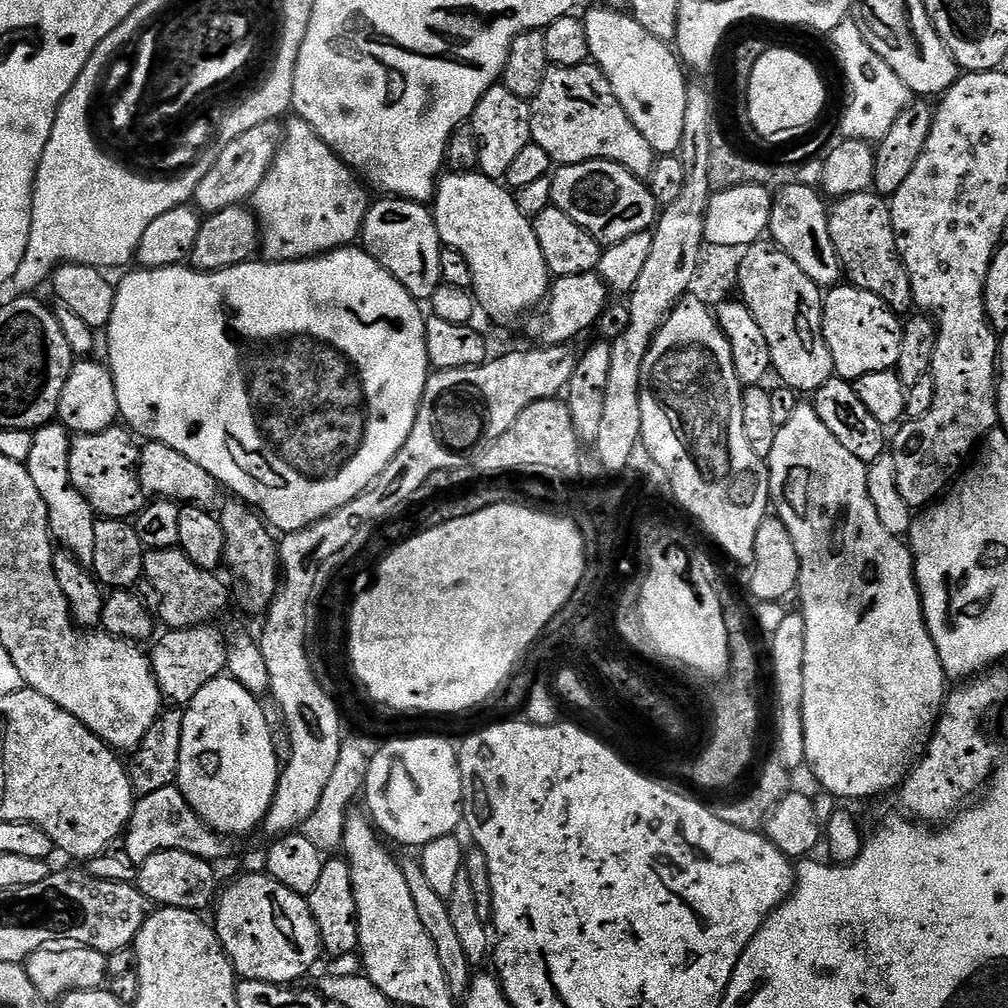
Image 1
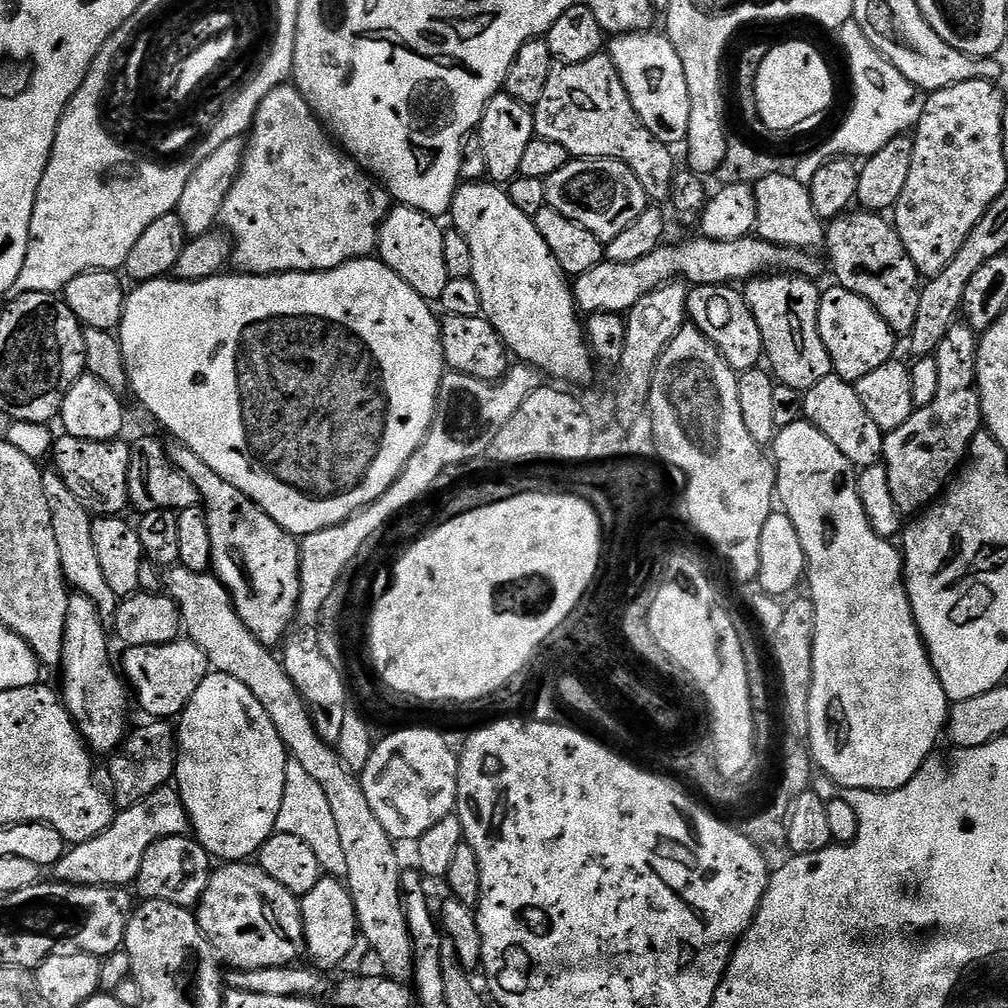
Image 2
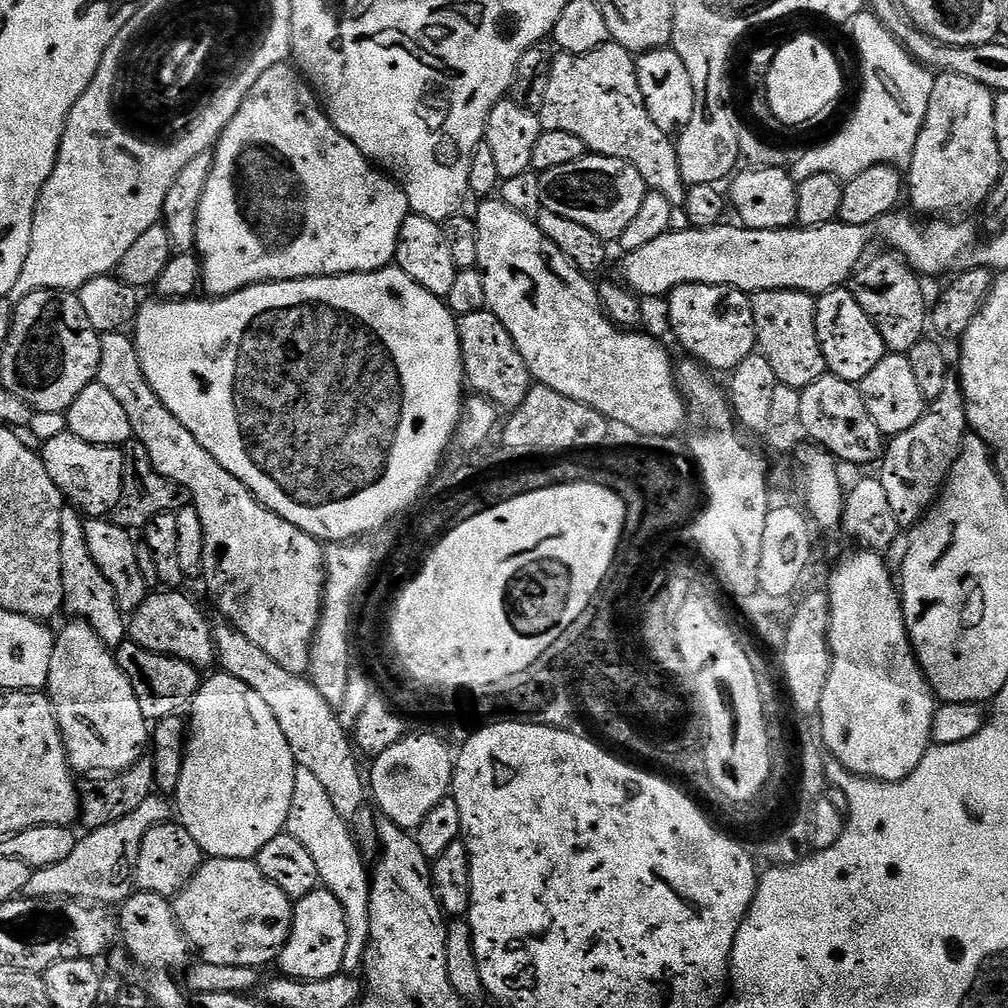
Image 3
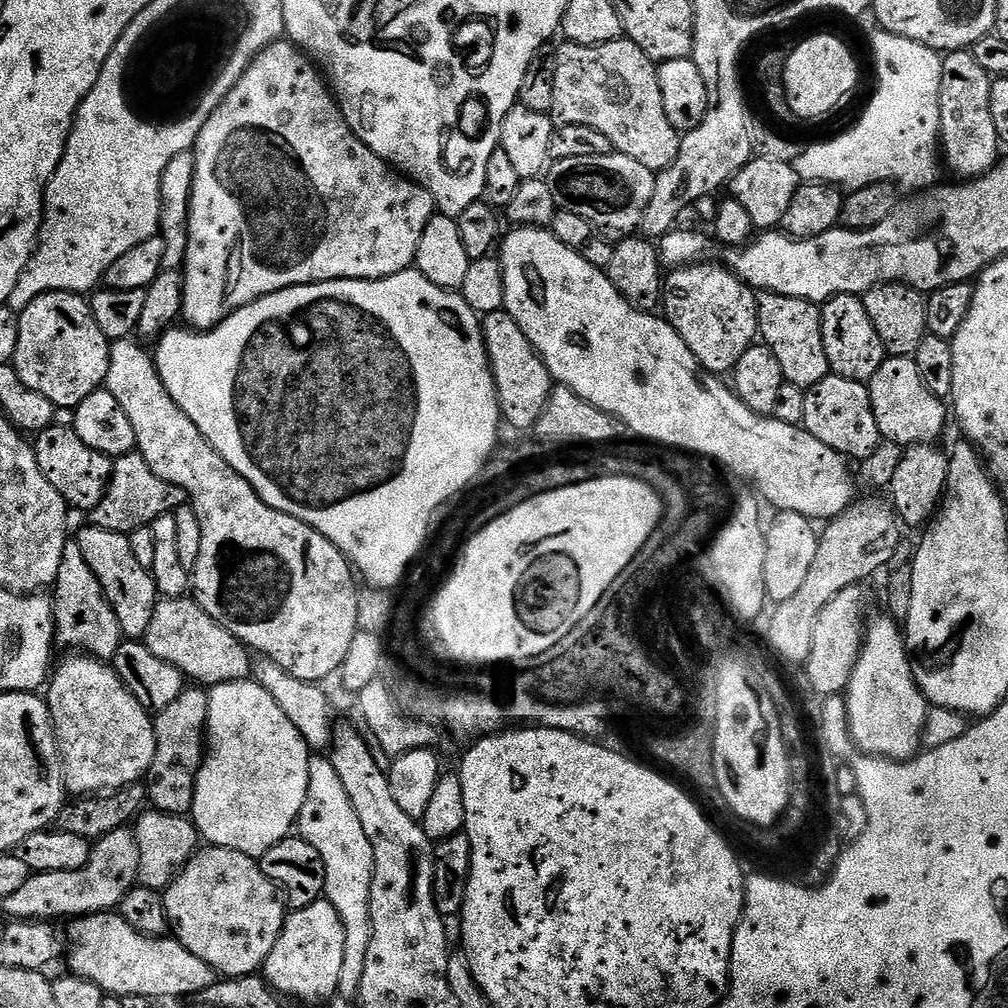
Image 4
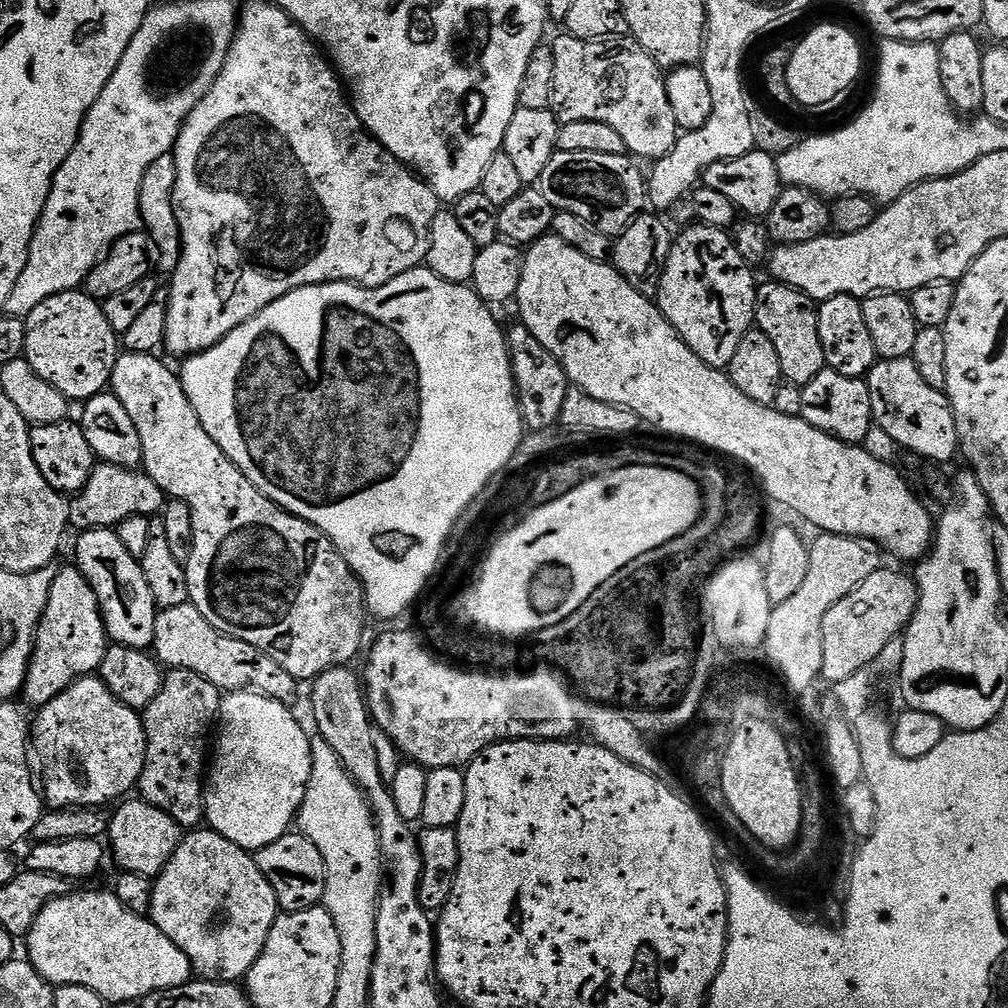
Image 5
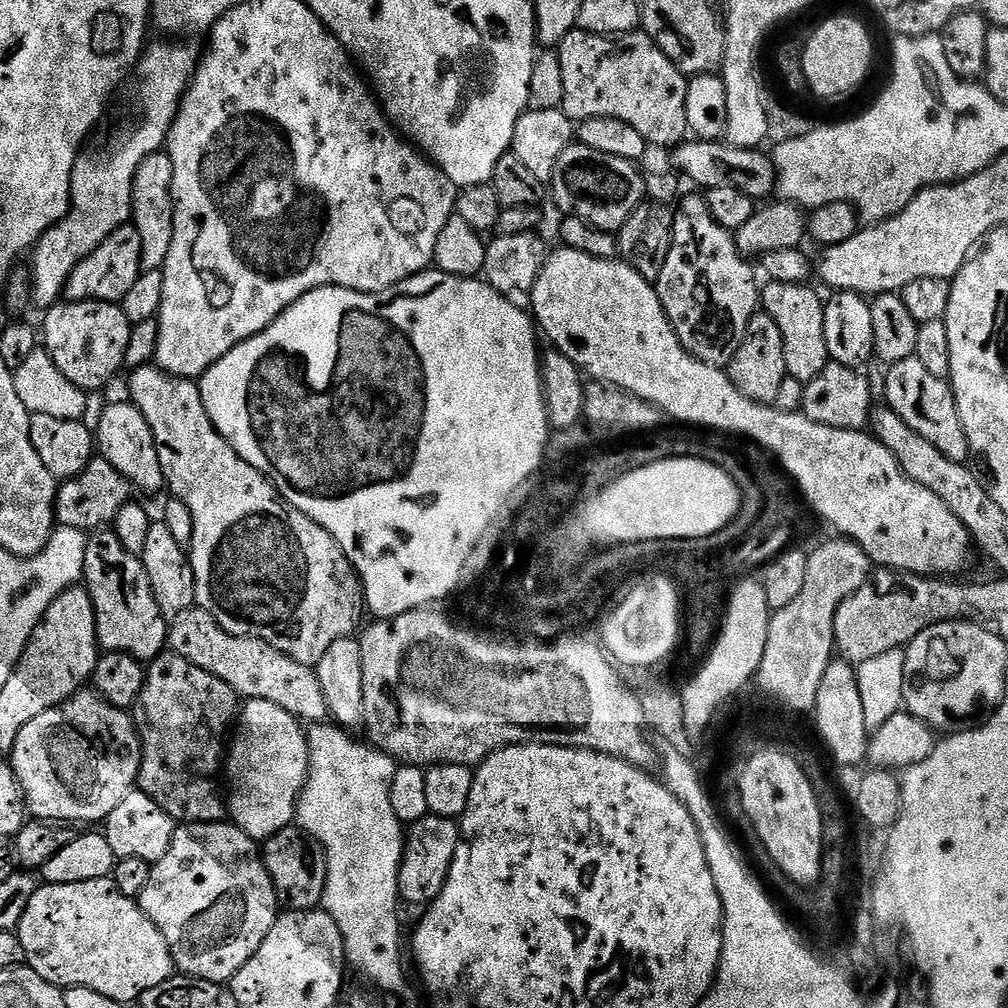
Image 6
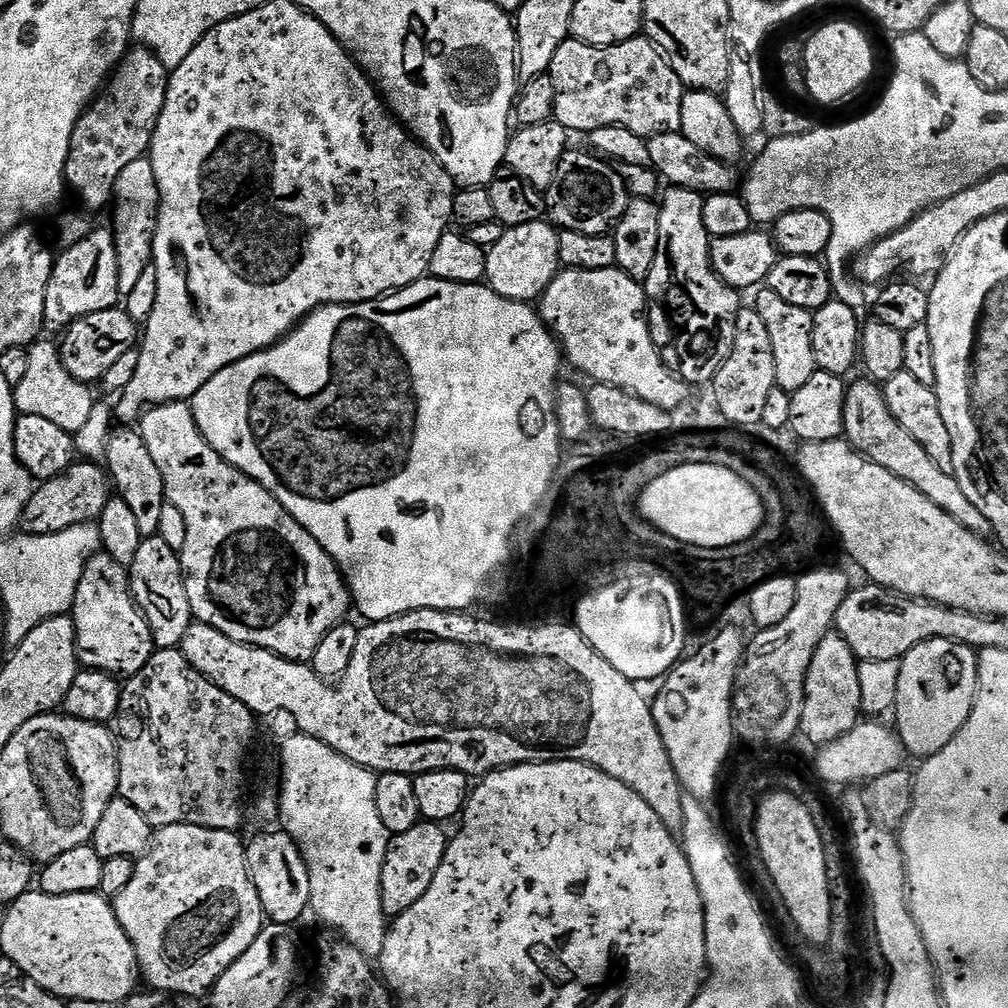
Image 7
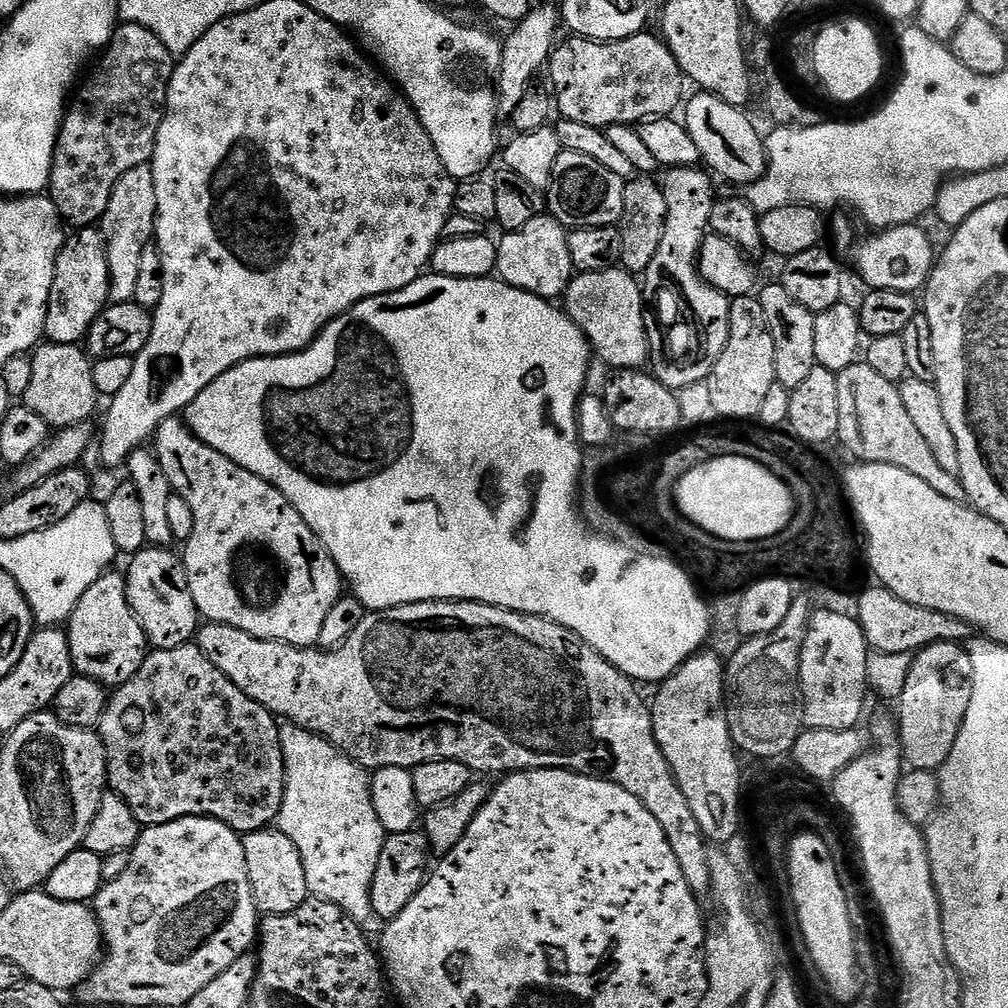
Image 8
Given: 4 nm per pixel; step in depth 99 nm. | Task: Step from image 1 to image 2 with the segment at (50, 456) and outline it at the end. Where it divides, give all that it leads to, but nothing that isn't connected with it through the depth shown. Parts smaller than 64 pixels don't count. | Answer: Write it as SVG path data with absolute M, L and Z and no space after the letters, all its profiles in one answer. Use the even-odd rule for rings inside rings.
M55 470L44 472L42 488L46 490L46 502L52 511L50 526L54 526L54 538L58 541L58 558L62 562L62 574L68 581L69 589L90 598L90 602L98 606L98 614L105 622L115 621L118 598L114 590L110 590L98 559L98 553L94 551L92 513L78 502L78 498L74 498L74 494L70 494L70 486L62 482L62 478Z

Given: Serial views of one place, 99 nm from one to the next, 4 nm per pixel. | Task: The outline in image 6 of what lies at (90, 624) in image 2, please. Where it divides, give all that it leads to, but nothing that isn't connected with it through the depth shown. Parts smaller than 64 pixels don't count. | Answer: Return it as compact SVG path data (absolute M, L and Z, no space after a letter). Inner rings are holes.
M81 690L64 704L46 710L46 714L38 714L34 722L22 726L10 753L10 767L23 807L33 821L55 822L61 826L96 826L107 820L110 810L137 787L140 745L131 719L121 709L102 702L91 691Z

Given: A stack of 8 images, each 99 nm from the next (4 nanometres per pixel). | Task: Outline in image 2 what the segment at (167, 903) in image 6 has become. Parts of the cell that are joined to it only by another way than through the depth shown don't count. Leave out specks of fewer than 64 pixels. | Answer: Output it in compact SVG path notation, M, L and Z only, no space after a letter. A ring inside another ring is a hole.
M224 862L213 871L210 882L206 886L206 890L202 894L199 904L195 909L196 920L200 924L200 929L204 937L212 943L212 949L216 952L217 957L225 965L231 966L233 969L241 968L242 970L262 970L270 966L286 966L287 964L296 964L299 956L305 955L304 946L304 916L300 912L300 900L290 890L286 890L286 886L278 886L278 882L274 882L274 878L270 878L270 874L266 874L252 862Z

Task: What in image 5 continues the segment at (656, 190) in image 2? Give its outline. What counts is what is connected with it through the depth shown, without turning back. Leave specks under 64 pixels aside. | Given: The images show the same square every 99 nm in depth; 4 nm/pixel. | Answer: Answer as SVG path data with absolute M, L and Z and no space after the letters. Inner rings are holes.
M561 34L556 41L551 41L550 47L554 54L554 90L550 108L556 113L556 119L561 124L587 120L606 122L606 126L618 130L622 142L626 142L628 152L641 161L644 159L655 162L677 147L678 125L674 118L674 110L670 106L665 73L638 41L631 38L579 40Z

